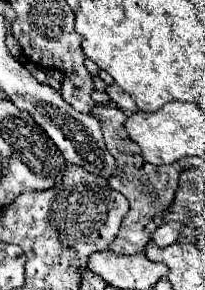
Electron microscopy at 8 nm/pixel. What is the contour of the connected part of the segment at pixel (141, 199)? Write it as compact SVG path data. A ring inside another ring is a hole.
M94 105L94 109L90 109L90 115L100 121L106 147L116 157L116 163L118 163L118 173L110 179L110 185L114 191L122 193L130 203L130 211L122 219L120 233L110 245L110 251L116 255L134 255L138 251L144 251L150 235L156 231L158 225L162 225L162 213L172 203L176 187L178 187L178 167L176 165L156 167L156 165L146 163L140 155L138 145L134 145L134 141L124 131L126 113L120 111L118 107Z

